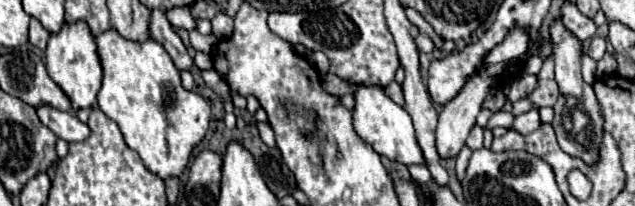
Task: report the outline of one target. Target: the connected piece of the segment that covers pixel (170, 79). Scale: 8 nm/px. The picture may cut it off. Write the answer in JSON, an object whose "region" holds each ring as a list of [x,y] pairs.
{"region":[[[108,29],[96,37],[96,45],[98,45],[102,69],[104,69],[102,89],[98,93],[98,107],[120,127],[126,145],[140,155],[148,171],[156,173],[160,179],[180,177],[190,161],[194,147],[204,139],[208,131],[210,105],[194,91],[186,91],[182,87],[180,71],[176,69],[170,55],[158,41],[148,39],[146,43],[140,45],[140,43],[122,39],[118,31]]]}

